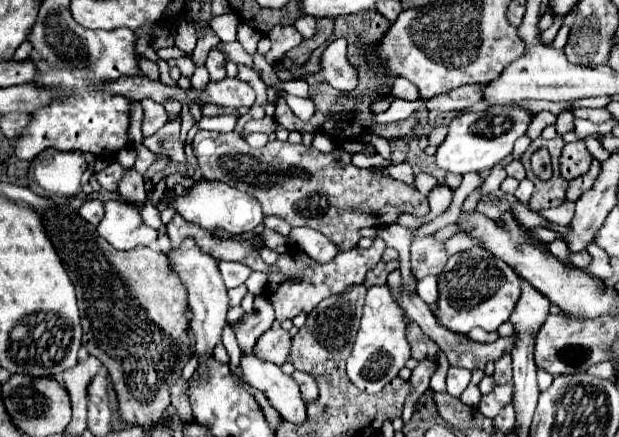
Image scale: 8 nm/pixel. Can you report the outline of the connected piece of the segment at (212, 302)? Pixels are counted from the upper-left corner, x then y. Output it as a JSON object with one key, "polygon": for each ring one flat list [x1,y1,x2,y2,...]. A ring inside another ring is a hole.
{"polygon":[[186,238,178,248,170,248,166,256,168,256,168,266,180,276,180,280,188,290,188,306,194,312,194,320,190,322,190,328,196,334,196,352,200,354,200,364,204,364,204,360,212,356,214,346,220,342,222,328,228,324,226,322,228,296,224,290,224,282,220,278,218,262,210,254,202,252,202,248,194,242,194,238]]}

